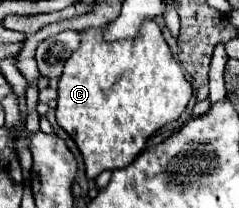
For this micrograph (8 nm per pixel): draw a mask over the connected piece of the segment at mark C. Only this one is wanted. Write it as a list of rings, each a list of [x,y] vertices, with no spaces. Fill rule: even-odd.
[[[147,19],[141,25],[137,37],[125,41],[105,41],[105,27],[109,25],[87,27],[79,33],[79,49],[67,59],[59,79],[57,123],[75,139],[85,159],[89,179],[95,179],[105,169],[113,171],[133,163],[133,159],[145,149],[145,141],[165,123],[179,119],[193,95],[193,85],[183,75],[181,65],[173,59],[161,29],[153,19]]]

